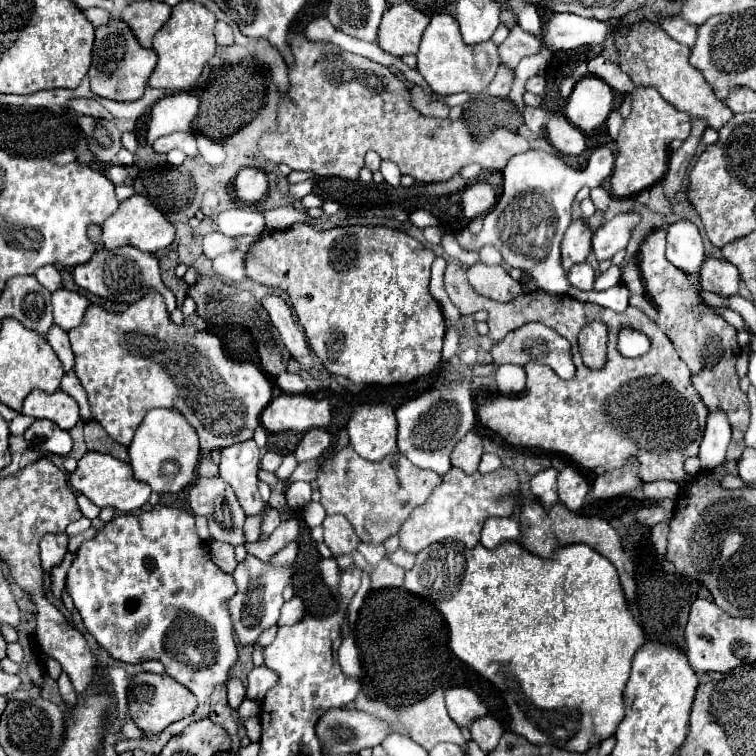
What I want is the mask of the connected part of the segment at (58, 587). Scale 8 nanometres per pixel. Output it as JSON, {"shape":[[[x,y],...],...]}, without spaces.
{"shape":[[[67,552],[65,554],[67,558],[63,560],[63,564],[61,566],[57,566],[57,568],[53,568],[53,576],[51,576],[51,588],[53,588],[53,592],[55,592],[55,596],[57,598],[61,598],[61,590],[63,590],[63,586],[65,586],[65,578],[67,578],[67,572],[69,572],[69,568],[71,568],[71,564],[75,562],[75,558],[77,558],[77,552]]]}

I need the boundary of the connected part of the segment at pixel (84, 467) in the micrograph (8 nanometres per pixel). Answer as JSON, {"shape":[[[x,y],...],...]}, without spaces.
{"shape":[[[87,452],[77,462],[77,470],[71,474],[69,482],[71,482],[73,490],[85,494],[99,508],[111,506],[121,512],[131,512],[135,508],[141,508],[149,500],[149,494],[151,494],[149,484],[133,478],[133,470],[127,462],[121,462],[121,460],[117,460],[109,454],[101,454],[101,452]]]}

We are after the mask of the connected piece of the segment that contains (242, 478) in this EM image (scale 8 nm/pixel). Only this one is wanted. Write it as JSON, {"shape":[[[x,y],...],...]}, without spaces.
{"shape":[[[253,440],[233,444],[219,450],[219,474],[231,484],[247,516],[263,512],[263,498],[257,490],[259,448]]]}

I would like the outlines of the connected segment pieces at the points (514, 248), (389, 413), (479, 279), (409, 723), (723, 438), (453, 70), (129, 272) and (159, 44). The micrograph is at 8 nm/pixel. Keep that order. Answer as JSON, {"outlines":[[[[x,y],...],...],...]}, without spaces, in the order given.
{"outlines":[[[[605,146],[597,148],[589,156],[589,166],[585,170],[573,170],[571,166],[567,166],[563,162],[563,158],[559,154],[549,154],[539,148],[529,148],[529,152],[515,154],[507,162],[505,170],[501,172],[503,174],[503,194],[499,196],[499,202],[491,208],[491,212],[485,214],[483,230],[479,234],[471,234],[465,228],[457,232],[455,238],[465,252],[477,252],[483,246],[495,246],[511,268],[521,268],[525,274],[529,274],[533,280],[537,280],[539,290],[543,290],[547,294],[565,294],[571,288],[571,284],[561,266],[559,246],[561,246],[567,226],[571,224],[571,204],[581,186],[591,186],[591,188],[599,186],[611,174],[611,170],[613,170],[613,152]]],[[[385,402],[357,404],[347,424],[349,444],[365,460],[381,460],[397,452],[397,420],[393,408]]],[[[477,262],[467,270],[467,276],[469,284],[479,294],[497,302],[509,302],[523,292],[521,284],[513,280],[503,266],[485,266]]],[[[435,690],[423,702],[399,708],[397,716],[399,724],[407,728],[409,736],[427,752],[439,742],[455,742],[459,746],[465,744],[459,726],[447,714],[443,690]]],[[[711,410],[707,416],[705,436],[699,446],[699,460],[703,470],[711,470],[725,462],[725,450],[731,440],[731,428],[723,410]]],[[[435,14],[431,18],[427,30],[423,32],[417,52],[417,70],[427,80],[431,90],[441,96],[449,96],[457,92],[471,92],[471,94],[483,92],[493,80],[499,64],[501,60],[497,46],[491,40],[477,46],[465,44],[457,20],[449,14]]],[[[121,246],[117,250],[105,250],[105,248],[97,250],[89,262],[77,264],[73,268],[73,280],[79,288],[83,288],[95,296],[107,298],[111,302],[129,302],[129,304],[137,302],[145,294],[145,288],[153,288],[165,298],[169,312],[173,312],[177,308],[173,292],[167,290],[161,282],[159,262],[157,262],[155,254],[141,252],[137,248],[131,248],[131,246]]],[[[181,2],[173,6],[171,18],[153,38],[153,50],[159,56],[159,62],[149,76],[151,88],[161,88],[169,92],[189,90],[203,72],[203,66],[215,54],[215,36],[213,36],[215,16],[203,4],[197,2]]]]}

